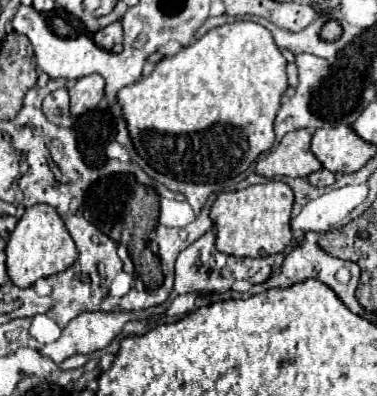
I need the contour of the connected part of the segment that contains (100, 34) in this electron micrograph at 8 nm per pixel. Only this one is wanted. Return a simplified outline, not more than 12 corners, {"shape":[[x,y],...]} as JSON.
{"shape":[[120,22],[98,30],[92,38],[100,48],[112,50],[122,42]]}

